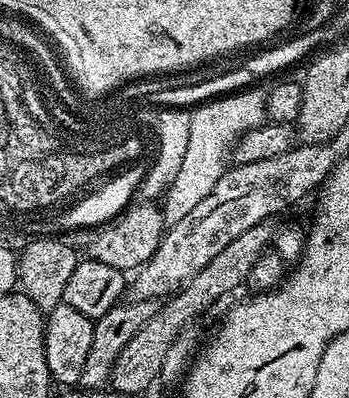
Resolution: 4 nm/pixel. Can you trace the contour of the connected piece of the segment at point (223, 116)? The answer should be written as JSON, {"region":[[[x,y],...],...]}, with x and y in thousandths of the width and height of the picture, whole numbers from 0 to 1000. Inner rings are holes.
{"region":[[[725,224],[713,234],[713,264],[725,276],[679,274],[691,254],[688,231],[662,231],[653,239],[625,241],[585,259],[567,261],[547,284],[547,342],[536,349],[536,382],[524,387],[524,410],[513,420],[513,440],[501,440],[501,460],[473,482],[467,497],[467,533],[476,568],[513,560],[527,550],[628,460],[648,412],[645,382],[659,382],[662,367],[711,332],[762,302],[756,271],[762,236]],[[473,513],[473,515],[470,515]]]}

